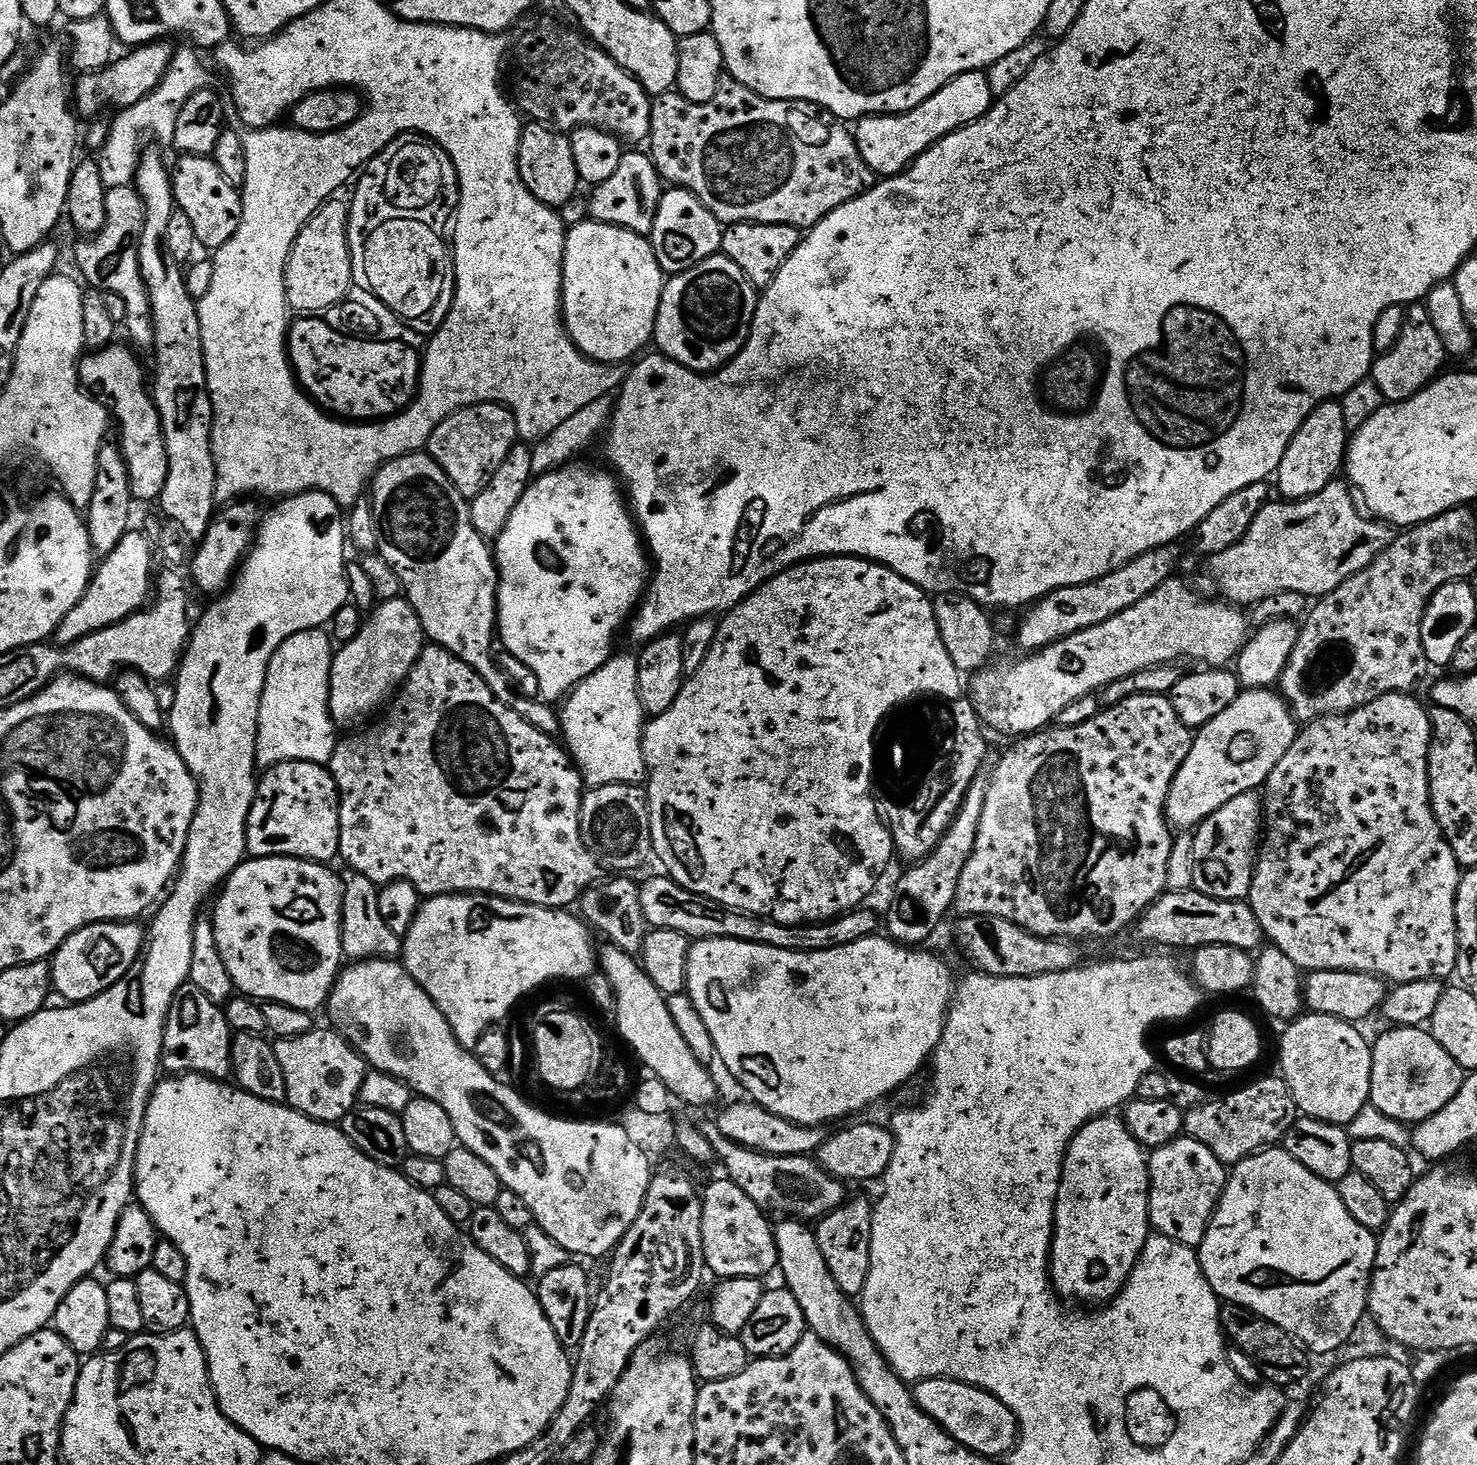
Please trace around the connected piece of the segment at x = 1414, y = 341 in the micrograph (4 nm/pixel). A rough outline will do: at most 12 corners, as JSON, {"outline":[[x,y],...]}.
{"outline":[[1423,306],[1407,312],[1370,378],[1390,404],[1424,391],[1448,351]]}

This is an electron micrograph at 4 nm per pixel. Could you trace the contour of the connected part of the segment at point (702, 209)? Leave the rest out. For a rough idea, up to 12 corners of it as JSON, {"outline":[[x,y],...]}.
{"outline":[[694,193],[661,195],[650,239],[665,273],[717,255],[724,228]]}

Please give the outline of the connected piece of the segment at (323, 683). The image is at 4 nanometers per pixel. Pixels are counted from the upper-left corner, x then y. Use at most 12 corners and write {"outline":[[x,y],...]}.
{"outline":[[311,628],[270,658],[261,769],[331,765],[333,637]]}

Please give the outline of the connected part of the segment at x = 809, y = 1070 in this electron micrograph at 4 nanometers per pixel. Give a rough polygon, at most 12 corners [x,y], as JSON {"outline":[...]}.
{"outline":[[697,940],[719,1063],[829,1126],[931,1061],[942,957]]}

